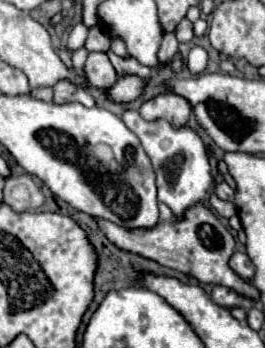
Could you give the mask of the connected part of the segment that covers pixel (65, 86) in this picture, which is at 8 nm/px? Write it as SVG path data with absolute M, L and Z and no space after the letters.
M59 80L55 84L55 102L57 104L65 104L65 102L81 102L83 106L91 108L95 106L95 98L91 96L91 92L85 88L85 86L79 86L79 84L73 84L69 80Z

